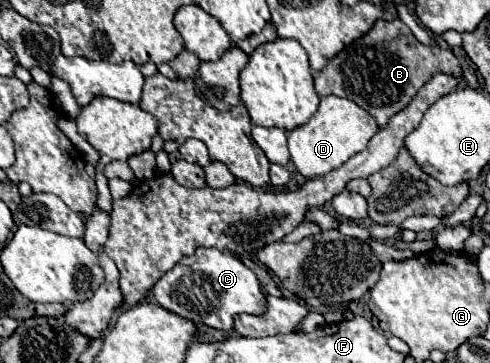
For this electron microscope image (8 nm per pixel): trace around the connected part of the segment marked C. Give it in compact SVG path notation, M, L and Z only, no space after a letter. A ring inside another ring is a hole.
M198 247L194 255L178 261L168 273L160 277L152 293L156 295L158 305L164 309L226 333L232 331L236 315L262 315L266 311L266 297L258 287L258 277L254 271L232 253L224 253L214 247Z

